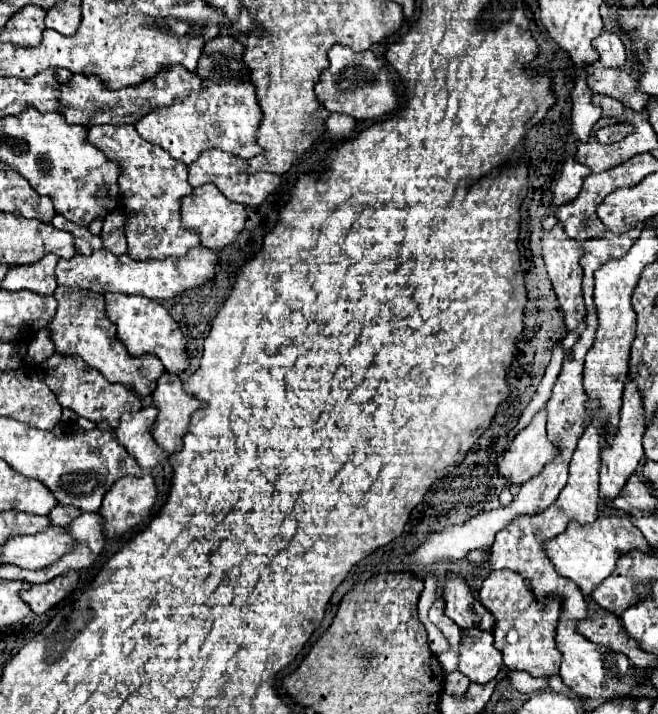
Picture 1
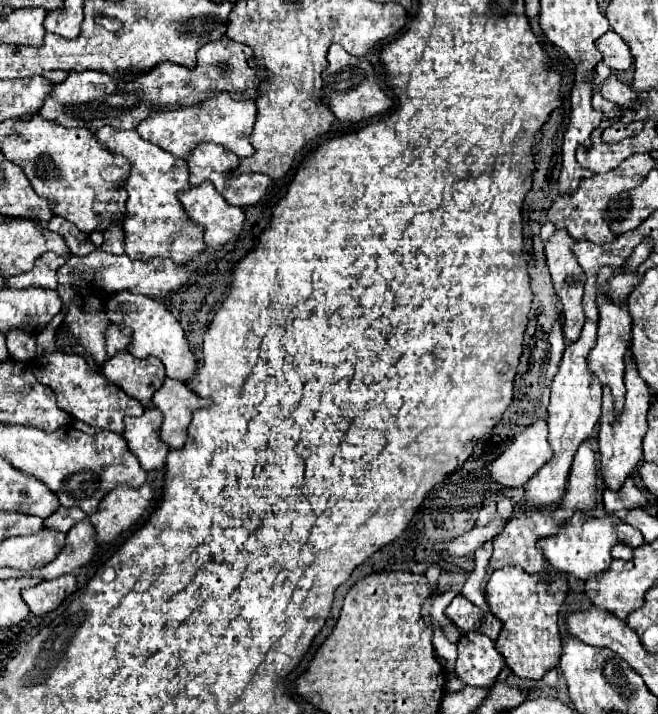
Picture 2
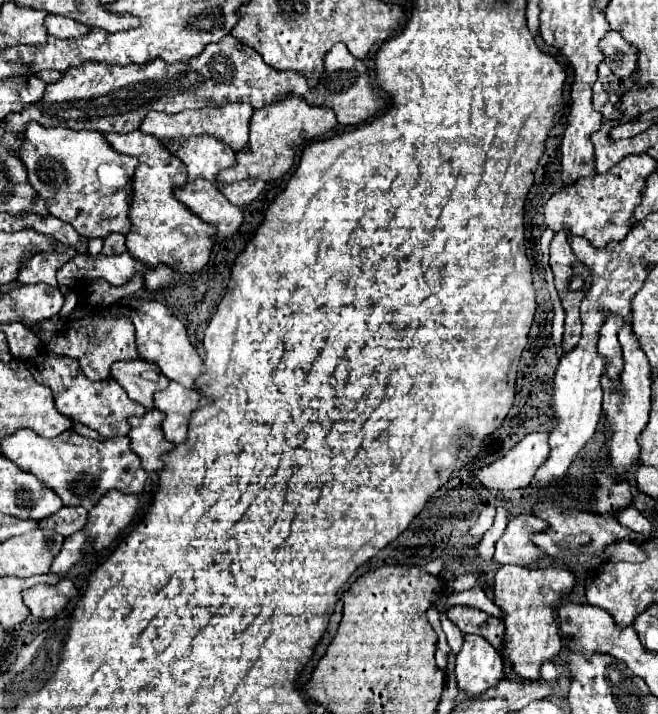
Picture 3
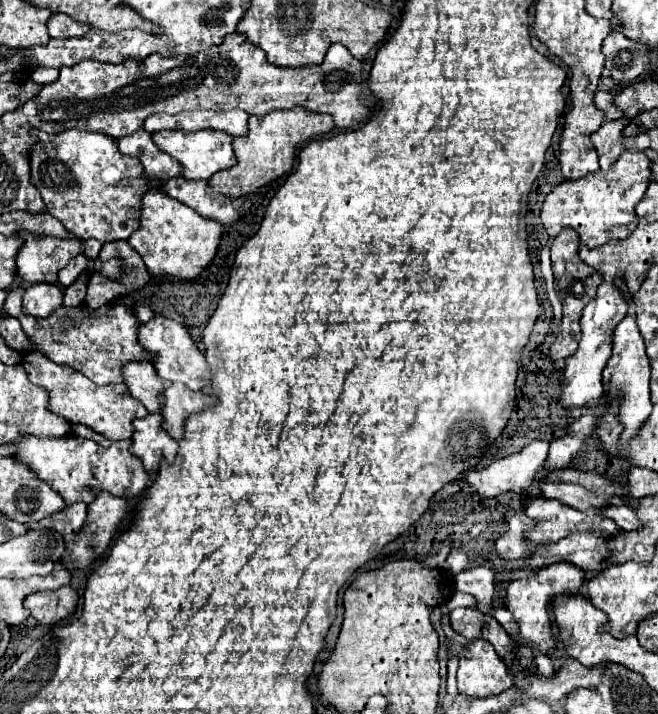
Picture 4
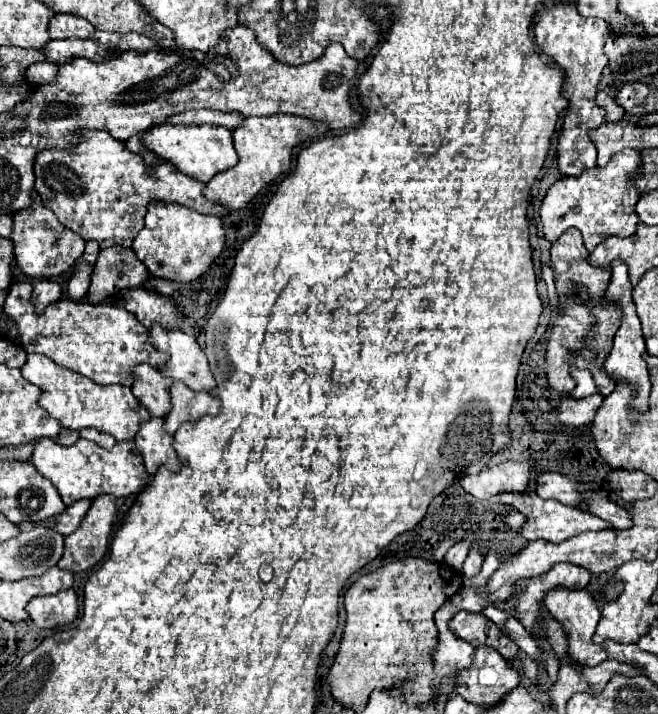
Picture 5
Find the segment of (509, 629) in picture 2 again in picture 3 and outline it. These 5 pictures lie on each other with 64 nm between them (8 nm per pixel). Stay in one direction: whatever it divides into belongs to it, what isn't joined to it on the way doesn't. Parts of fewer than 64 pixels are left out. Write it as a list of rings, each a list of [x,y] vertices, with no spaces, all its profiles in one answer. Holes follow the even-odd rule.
[[[514,564],[502,566],[494,580],[492,580],[492,594],[494,594],[494,604],[502,610],[504,614],[504,624],[506,624],[506,634],[504,634],[504,642],[502,642],[502,656],[506,660],[512,662],[514,672],[524,678],[524,680],[538,680],[540,678],[540,666],[546,660],[554,660],[560,650],[562,650],[562,640],[560,640],[560,632],[556,626],[556,618],[554,618],[554,610],[562,604],[562,600],[570,594],[574,586],[574,574],[568,572],[568,568],[520,568]]]

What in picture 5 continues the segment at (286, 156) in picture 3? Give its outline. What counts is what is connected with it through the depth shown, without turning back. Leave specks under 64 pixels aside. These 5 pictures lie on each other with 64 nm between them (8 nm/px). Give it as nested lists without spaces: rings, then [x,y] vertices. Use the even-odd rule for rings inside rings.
[[[276,114],[276,116],[260,116],[260,118],[246,118],[244,128],[234,132],[234,146],[240,148],[240,162],[216,174],[204,188],[204,196],[212,202],[226,204],[230,210],[244,208],[268,182],[276,180],[280,174],[290,170],[290,156],[292,148],[300,142],[306,142],[314,136],[324,136],[328,132],[326,122],[316,122],[302,116],[292,114]]]

